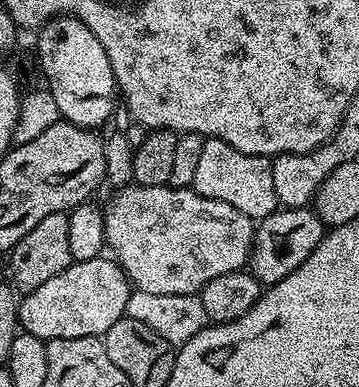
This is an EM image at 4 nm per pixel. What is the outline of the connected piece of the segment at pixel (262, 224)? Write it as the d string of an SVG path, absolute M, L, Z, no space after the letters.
M309 207L283 208L268 214L263 220L257 221L254 230L254 245L250 248L248 270L263 286L269 286L288 278L304 258L320 246L328 229L320 222L320 218Z

